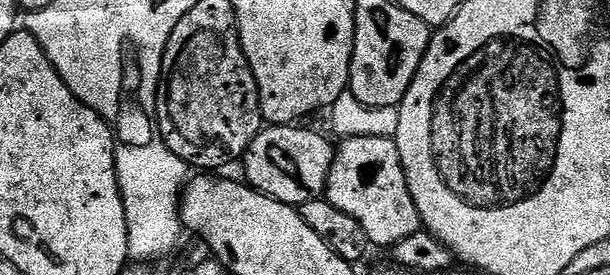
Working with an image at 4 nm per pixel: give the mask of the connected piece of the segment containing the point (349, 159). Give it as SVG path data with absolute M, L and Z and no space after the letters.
M345 137L339 144L332 155L327 201L338 207L338 211L346 211L350 219L358 219L373 246L391 247L421 232L420 216L406 183L395 140L390 137Z

